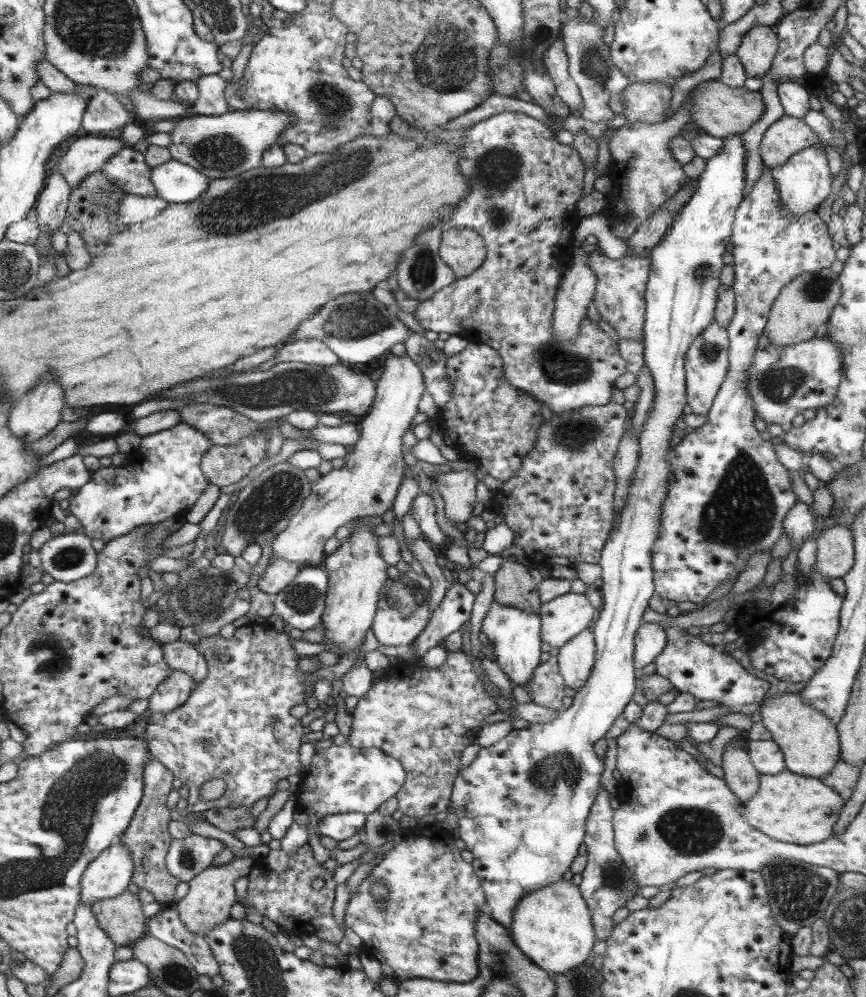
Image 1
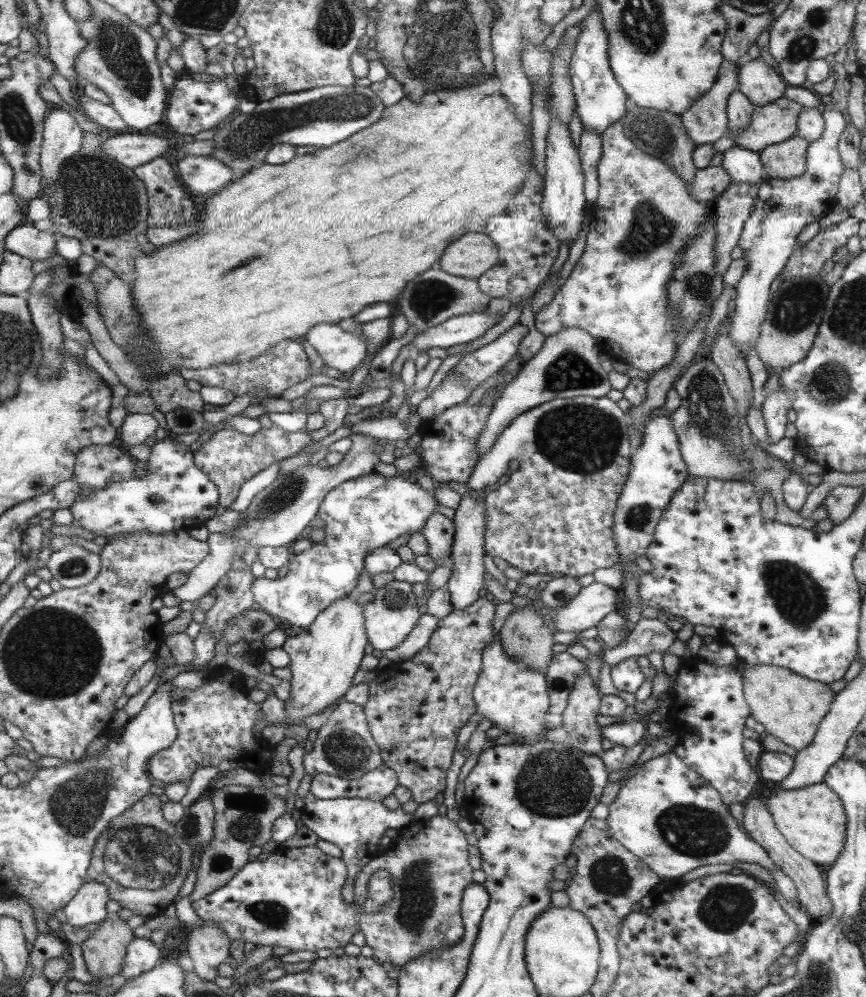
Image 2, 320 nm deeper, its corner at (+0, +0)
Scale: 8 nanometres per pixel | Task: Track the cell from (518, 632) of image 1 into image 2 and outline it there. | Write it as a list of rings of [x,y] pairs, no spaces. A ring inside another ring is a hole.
[[[500,640],[493,641],[484,649],[483,670],[472,690],[476,713],[505,734],[513,734],[515,744],[532,744],[531,740],[545,739],[545,714],[549,704],[547,686],[544,672],[529,671],[527,667],[510,660]]]

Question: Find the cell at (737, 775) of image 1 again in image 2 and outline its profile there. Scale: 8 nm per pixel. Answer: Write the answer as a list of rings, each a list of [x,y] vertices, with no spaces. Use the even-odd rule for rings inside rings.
[[[749,799],[742,814],[743,826],[749,832],[752,840],[761,845],[761,848],[764,848],[764,851],[768,853],[768,857],[773,861],[773,864],[776,864],[780,871],[793,881],[797,893],[797,905],[806,912],[813,923],[829,917],[833,910],[832,901],[829,900],[825,876],[820,866],[801,856],[784,839],[784,835],[776,828],[772,813],[768,811],[767,805],[763,805],[759,799]]]

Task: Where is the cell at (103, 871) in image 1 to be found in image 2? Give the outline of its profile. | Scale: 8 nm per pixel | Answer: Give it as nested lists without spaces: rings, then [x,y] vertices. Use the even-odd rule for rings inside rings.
[[[100,881],[84,883],[77,896],[64,908],[64,914],[71,927],[87,924],[100,925],[108,920],[107,902],[111,899],[107,884]]]

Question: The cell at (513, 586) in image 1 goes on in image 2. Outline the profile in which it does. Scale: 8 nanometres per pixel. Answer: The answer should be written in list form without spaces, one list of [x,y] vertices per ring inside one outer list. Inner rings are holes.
[[[530,607],[519,611],[513,609],[498,632],[498,638],[510,660],[527,667],[529,671],[544,672],[554,656],[552,653],[554,641],[549,626],[541,618],[540,612],[533,611]]]

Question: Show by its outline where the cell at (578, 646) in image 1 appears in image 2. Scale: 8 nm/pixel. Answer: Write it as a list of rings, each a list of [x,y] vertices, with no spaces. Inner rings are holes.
[[[585,670],[583,675],[577,677],[576,684],[573,685],[573,689],[569,693],[567,707],[562,713],[563,719],[560,725],[553,730],[545,730],[544,738],[557,745],[564,745],[575,751],[588,752],[591,756],[597,756],[597,752],[601,752],[601,743],[603,742],[602,736],[599,736],[599,726],[595,722],[597,708],[599,708],[599,694],[593,688],[587,670]]]

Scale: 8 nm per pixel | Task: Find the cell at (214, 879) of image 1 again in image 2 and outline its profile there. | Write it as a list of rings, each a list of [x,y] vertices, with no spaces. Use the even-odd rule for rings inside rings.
[[[202,921],[199,929],[187,934],[187,953],[193,960],[194,971],[206,981],[217,980],[220,966],[231,956],[231,939],[213,921]]]

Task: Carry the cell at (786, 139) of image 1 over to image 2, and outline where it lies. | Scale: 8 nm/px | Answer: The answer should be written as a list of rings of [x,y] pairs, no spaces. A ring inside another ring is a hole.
[[[796,134],[758,153],[766,179],[793,179],[807,171],[808,141]]]

